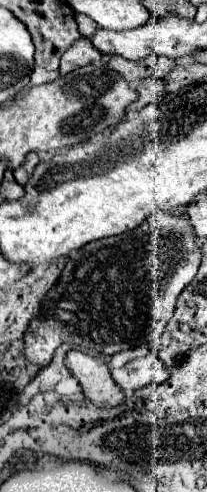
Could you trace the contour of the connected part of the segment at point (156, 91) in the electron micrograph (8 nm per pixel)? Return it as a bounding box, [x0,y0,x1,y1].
[128,79,164,111]

